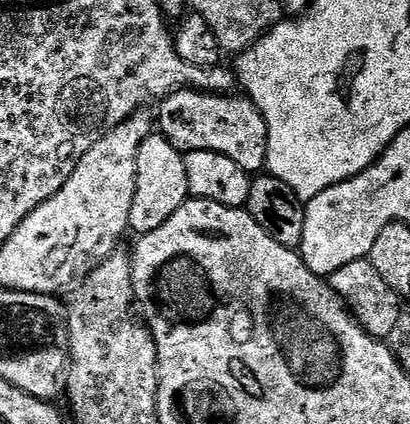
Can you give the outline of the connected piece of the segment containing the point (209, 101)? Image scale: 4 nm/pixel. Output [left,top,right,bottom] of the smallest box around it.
[159,88,267,172]

